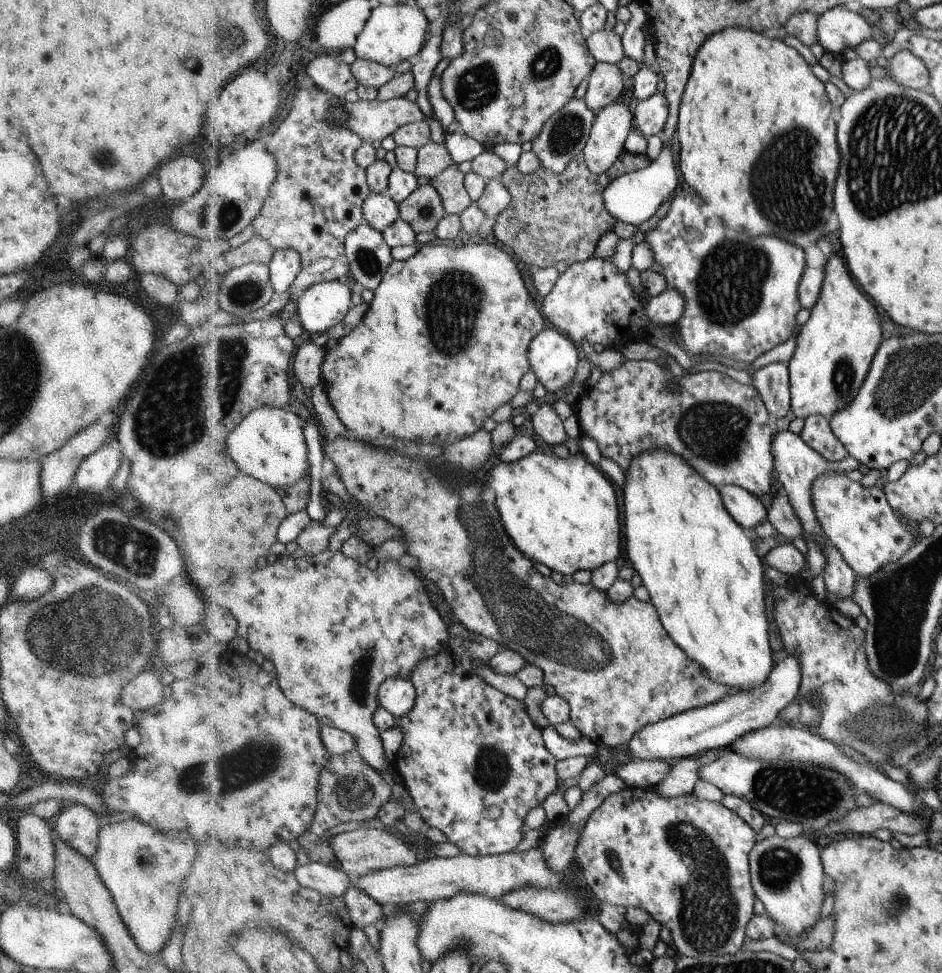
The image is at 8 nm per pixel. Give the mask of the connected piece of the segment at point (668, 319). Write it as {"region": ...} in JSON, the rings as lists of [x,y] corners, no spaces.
{"region":[[[665,290],[656,298],[648,300],[646,318],[658,326],[674,327],[676,320],[684,315],[686,298],[678,290]]]}

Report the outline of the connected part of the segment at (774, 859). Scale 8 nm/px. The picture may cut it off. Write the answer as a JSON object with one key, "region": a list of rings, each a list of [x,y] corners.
{"region":[[[803,834],[784,839],[774,835],[765,838],[752,848],[750,872],[756,898],[763,904],[766,916],[774,920],[778,928],[775,932],[777,938],[782,934],[790,938],[800,937],[807,928],[816,924],[825,901],[825,873],[821,848],[808,836]]]}

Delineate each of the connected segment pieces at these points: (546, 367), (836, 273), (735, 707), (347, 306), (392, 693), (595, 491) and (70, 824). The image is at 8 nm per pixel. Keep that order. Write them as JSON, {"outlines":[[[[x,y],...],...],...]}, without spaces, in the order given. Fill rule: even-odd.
{"outlines":[[[[552,326],[535,338],[536,344],[532,344],[532,356],[528,356],[528,360],[532,360],[536,378],[546,391],[562,394],[576,376],[580,363],[578,348],[570,337],[552,330]]],[[[832,254],[825,265],[824,284],[810,319],[796,336],[796,350],[787,363],[790,406],[793,414],[805,420],[812,414],[832,418],[848,408],[859,395],[870,362],[882,343],[880,316],[874,304],[860,292],[840,256]]],[[[796,656],[784,658],[784,662],[778,662],[758,690],[752,692],[736,692],[736,696],[730,696],[728,700],[722,700],[720,704],[708,704],[707,706],[680,712],[655,724],[648,724],[636,732],[635,737],[628,744],[628,750],[634,760],[658,760],[674,762],[680,758],[702,756],[709,750],[725,751],[732,742],[742,738],[748,732],[762,730],[766,726],[775,723],[776,716],[799,694],[802,672]]],[[[340,281],[316,284],[298,300],[299,319],[304,329],[315,337],[322,332],[330,333],[354,307],[354,290]]],[[[406,678],[389,679],[379,692],[379,701],[398,719],[412,714],[418,701],[418,691],[413,680]]],[[[537,450],[514,462],[494,460],[489,465],[489,471],[490,488],[496,494],[494,504],[500,513],[503,528],[512,540],[516,540],[516,544],[520,544],[520,548],[524,548],[522,554],[532,556],[550,570],[558,570],[562,574],[575,574],[581,570],[592,572],[617,560],[622,546],[622,530],[616,488],[582,453],[562,459]]],[[[74,803],[57,814],[53,831],[70,848],[74,848],[74,852],[90,860],[98,852],[103,822],[88,806]]]]}

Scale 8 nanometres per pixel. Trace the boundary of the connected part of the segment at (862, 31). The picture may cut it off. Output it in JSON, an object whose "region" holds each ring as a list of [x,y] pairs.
{"region":[[[838,5],[817,18],[817,42],[835,56],[843,54],[846,49],[856,49],[870,36],[872,30],[866,20],[845,5]]]}

